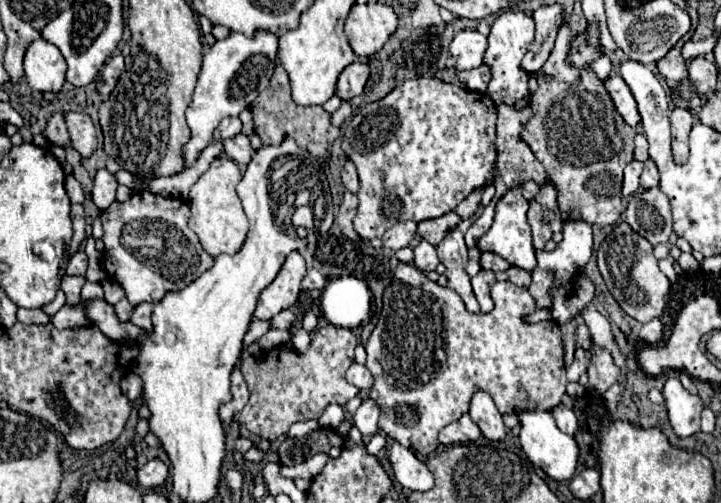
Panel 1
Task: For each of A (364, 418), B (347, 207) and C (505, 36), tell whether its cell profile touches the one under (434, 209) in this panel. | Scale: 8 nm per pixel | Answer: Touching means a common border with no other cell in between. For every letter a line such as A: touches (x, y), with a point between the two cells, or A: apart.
A: apart
B: touches (354, 218)
C: touches (490, 98)

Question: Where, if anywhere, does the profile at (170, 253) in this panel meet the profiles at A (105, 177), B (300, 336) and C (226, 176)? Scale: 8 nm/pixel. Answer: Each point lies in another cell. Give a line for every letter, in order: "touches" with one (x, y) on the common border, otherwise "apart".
A: touches (109, 205)
B: apart
C: touches (196, 233)

